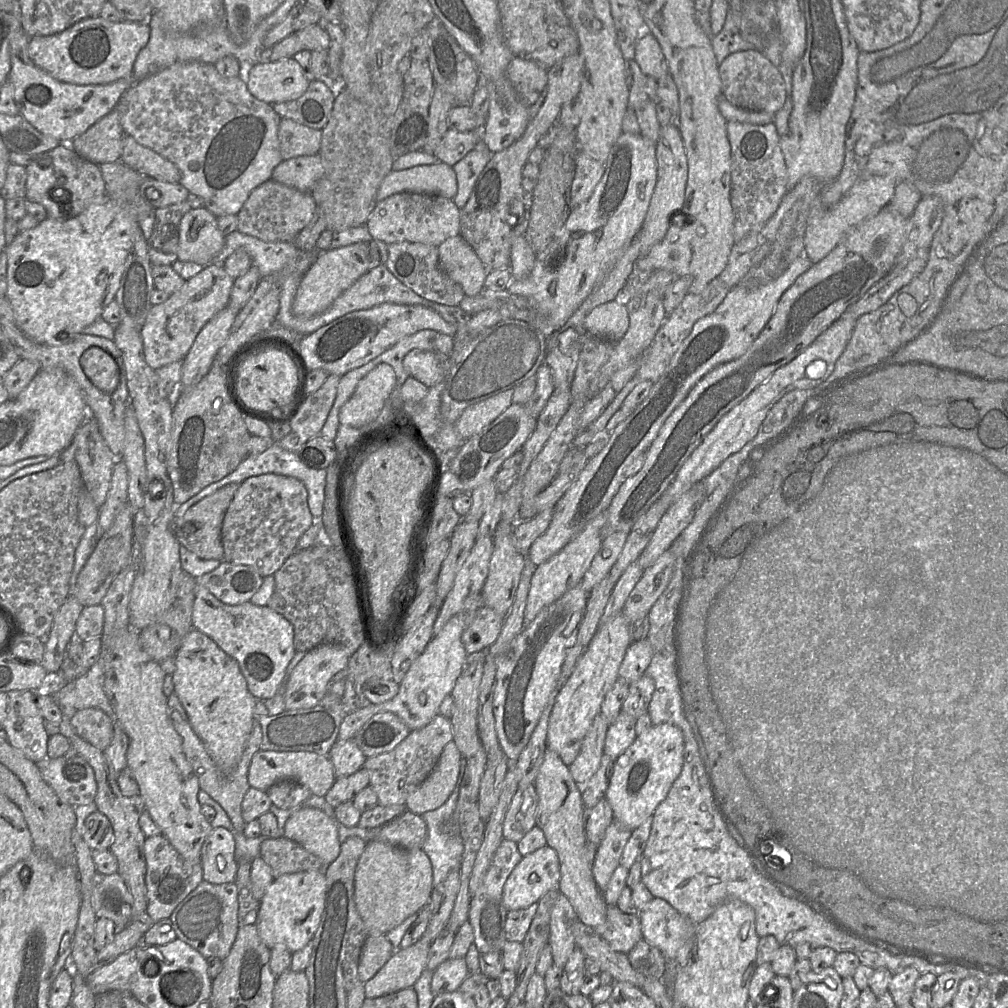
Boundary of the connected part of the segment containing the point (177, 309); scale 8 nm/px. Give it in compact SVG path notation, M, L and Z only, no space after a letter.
M223 264L207 265L198 275L185 281L182 288L164 303L151 307L141 336L145 360L154 371L185 359L202 328L227 307L233 284L234 279L225 271Z

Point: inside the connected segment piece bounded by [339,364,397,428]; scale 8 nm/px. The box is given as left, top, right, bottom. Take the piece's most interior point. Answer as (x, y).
(366, 403)

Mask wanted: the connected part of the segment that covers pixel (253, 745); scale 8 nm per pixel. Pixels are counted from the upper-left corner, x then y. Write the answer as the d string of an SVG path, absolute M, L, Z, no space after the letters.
M174 692L168 697L168 711L173 726L182 739L183 752L198 779L200 789L205 791L212 799L222 806L231 820L233 828L236 831L243 832L246 822L242 817L242 801L246 792L250 788L248 783L248 771L252 757L260 750L260 745L262 742L262 730L258 720L256 720L255 717L251 734L247 740L241 760L238 763L236 769L231 772L231 774L223 774L217 768L206 751L202 741L193 730L186 712L178 696Z

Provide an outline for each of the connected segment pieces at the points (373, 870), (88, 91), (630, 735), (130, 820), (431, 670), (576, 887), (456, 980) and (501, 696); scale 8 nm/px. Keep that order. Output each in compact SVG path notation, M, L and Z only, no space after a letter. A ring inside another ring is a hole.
M380 840L367 842L354 876L354 900L368 936L385 935L427 905L433 890L432 866L422 849L406 850Z
M22 27L12 33L9 43L11 70L9 79L14 86L14 98L22 115L32 126L45 135L52 136L61 143L70 143L75 137L83 134L101 118L110 113L119 103L123 93L132 85L131 79L120 79L100 85L77 85L61 82L39 69L28 54L29 37Z
M623 711L615 722L609 725L604 744L604 754L617 760L635 741L637 719Z
M66 717L59 727L60 733L64 734L69 739L71 748L75 749L94 770L97 783L97 793L94 798L94 803L97 806L97 810L103 813L112 825L113 842L109 850L116 857L118 862L118 873L123 878L133 896L131 921L148 919L146 917L147 890L145 884L146 863L144 857L144 841L146 836L139 826L139 817L145 810L144 801L140 794L126 797L121 793L117 782L118 774L111 766L105 752L94 747L77 735L68 724Z
M482 592L470 595L465 600L462 611L454 615L442 630L427 644L422 654L412 663L400 683L399 691L391 700L352 711L344 716L339 727L337 741L353 738L360 728L376 713L389 711L396 714L412 731L429 724L439 714L439 707L444 698L451 694L468 656L461 636L473 621L478 609L484 606Z
M549 748L534 785L538 796L536 826L544 832L547 845L556 850L560 862L558 889L569 899L579 921L600 935L605 930L608 905L594 880L592 863L586 857L586 808L582 801L582 787L574 781L569 766Z
M448 958L433 972L431 981L432 994L436 997L458 990L469 974L465 958Z
M580 585L545 606L511 641L510 651L497 658L493 711L500 747L510 762L517 762L555 689L567 651L574 646L589 593Z

